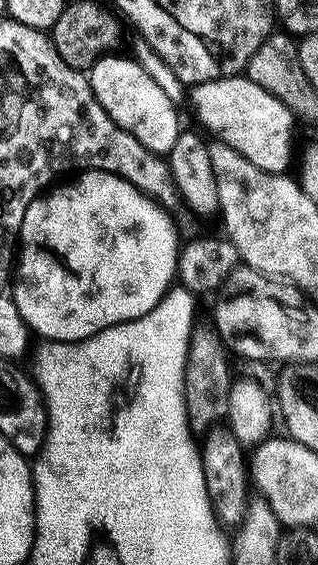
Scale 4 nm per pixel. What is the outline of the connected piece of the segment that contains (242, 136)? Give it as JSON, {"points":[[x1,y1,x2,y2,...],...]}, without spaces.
{"points":[[245,75,225,76,212,82,193,85,188,100,194,103,199,120,219,141,236,150,252,166,265,172,286,174,291,171,290,159,294,156,294,124,296,118,268,90,256,86]]}

